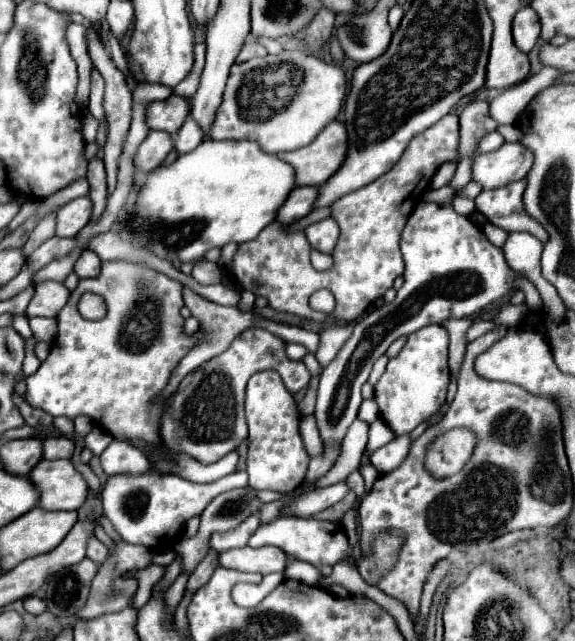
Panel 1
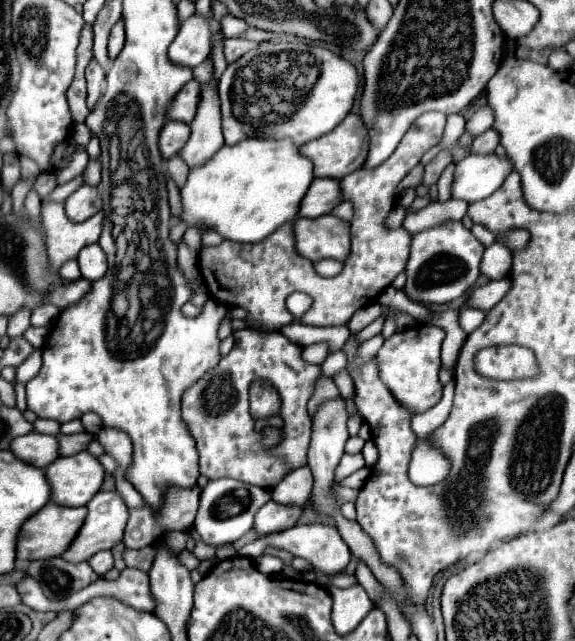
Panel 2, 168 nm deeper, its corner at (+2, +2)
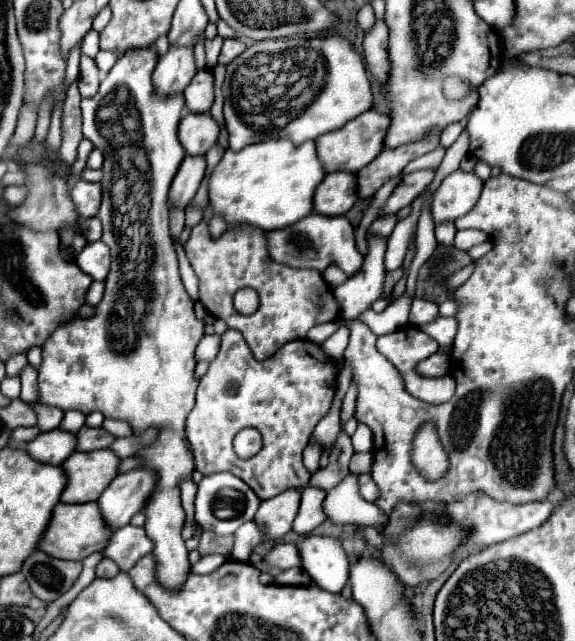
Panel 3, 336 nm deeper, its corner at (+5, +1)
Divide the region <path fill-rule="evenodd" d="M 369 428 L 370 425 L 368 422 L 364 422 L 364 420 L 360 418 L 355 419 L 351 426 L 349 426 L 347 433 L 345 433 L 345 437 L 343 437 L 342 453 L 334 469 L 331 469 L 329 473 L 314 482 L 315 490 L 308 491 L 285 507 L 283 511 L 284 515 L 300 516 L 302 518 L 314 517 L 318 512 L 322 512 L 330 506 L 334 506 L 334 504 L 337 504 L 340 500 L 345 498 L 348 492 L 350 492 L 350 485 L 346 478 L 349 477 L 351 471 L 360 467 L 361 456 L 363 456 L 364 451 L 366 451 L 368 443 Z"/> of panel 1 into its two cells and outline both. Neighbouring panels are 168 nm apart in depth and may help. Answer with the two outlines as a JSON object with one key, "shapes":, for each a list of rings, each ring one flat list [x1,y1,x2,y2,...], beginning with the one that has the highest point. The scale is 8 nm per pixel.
{"shapes":[[[360,418,349,426,342,440,342,453,334,469,314,482,315,488,326,488,349,477,351,471,360,467,364,451,366,451,370,425]],[[343,479,326,488,308,491,294,502,285,507,283,514,300,516,302,518,314,517,318,512,334,506,350,492,348,480]]]}

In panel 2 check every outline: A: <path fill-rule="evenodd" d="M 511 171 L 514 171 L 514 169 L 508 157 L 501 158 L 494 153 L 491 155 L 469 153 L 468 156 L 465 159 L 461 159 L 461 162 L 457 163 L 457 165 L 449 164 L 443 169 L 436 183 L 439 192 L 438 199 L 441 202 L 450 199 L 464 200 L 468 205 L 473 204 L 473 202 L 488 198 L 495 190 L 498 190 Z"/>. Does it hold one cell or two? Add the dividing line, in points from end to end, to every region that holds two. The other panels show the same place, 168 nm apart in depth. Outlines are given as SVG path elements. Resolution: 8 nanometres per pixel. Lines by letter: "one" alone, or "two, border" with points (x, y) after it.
A: two, border (456, 165), (452, 174), (452, 181), (449, 184), (450, 198)

